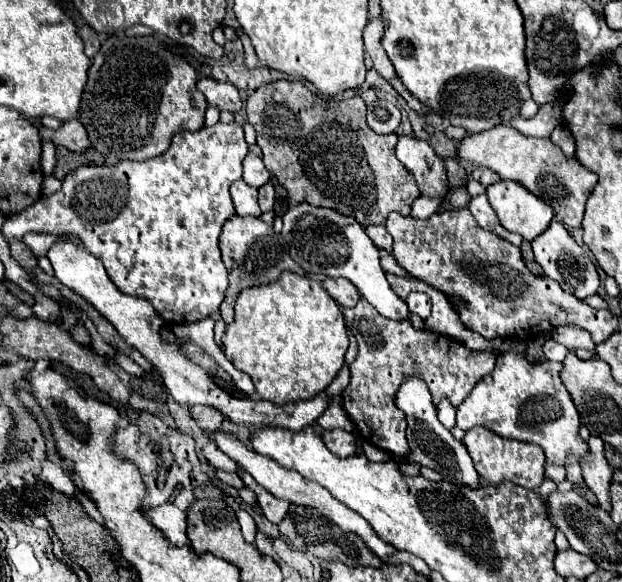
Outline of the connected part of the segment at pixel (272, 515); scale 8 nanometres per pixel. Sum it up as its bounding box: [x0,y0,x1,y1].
[240,470,290,524]

